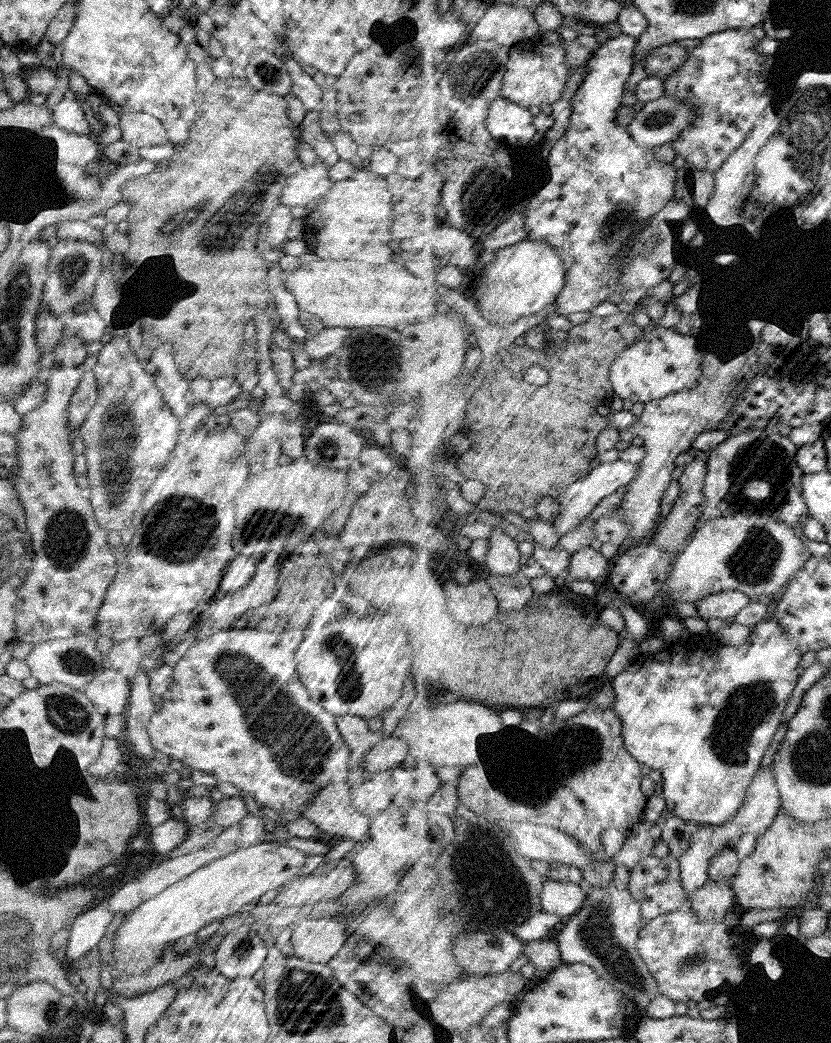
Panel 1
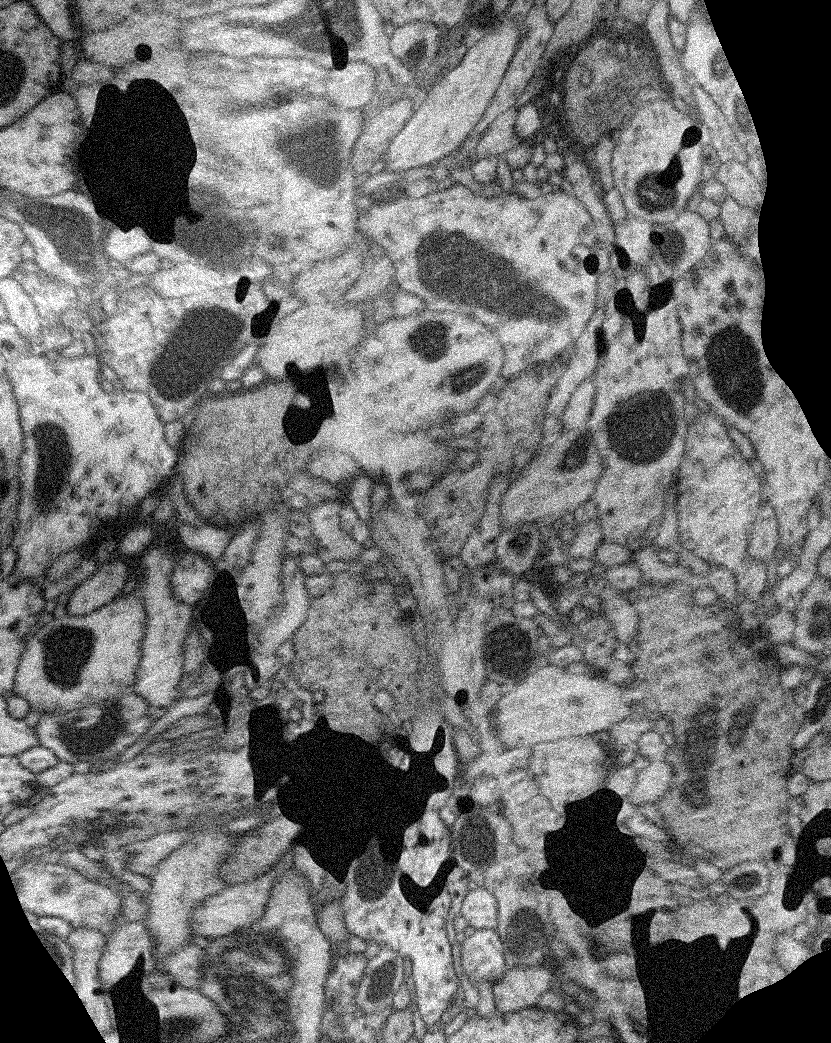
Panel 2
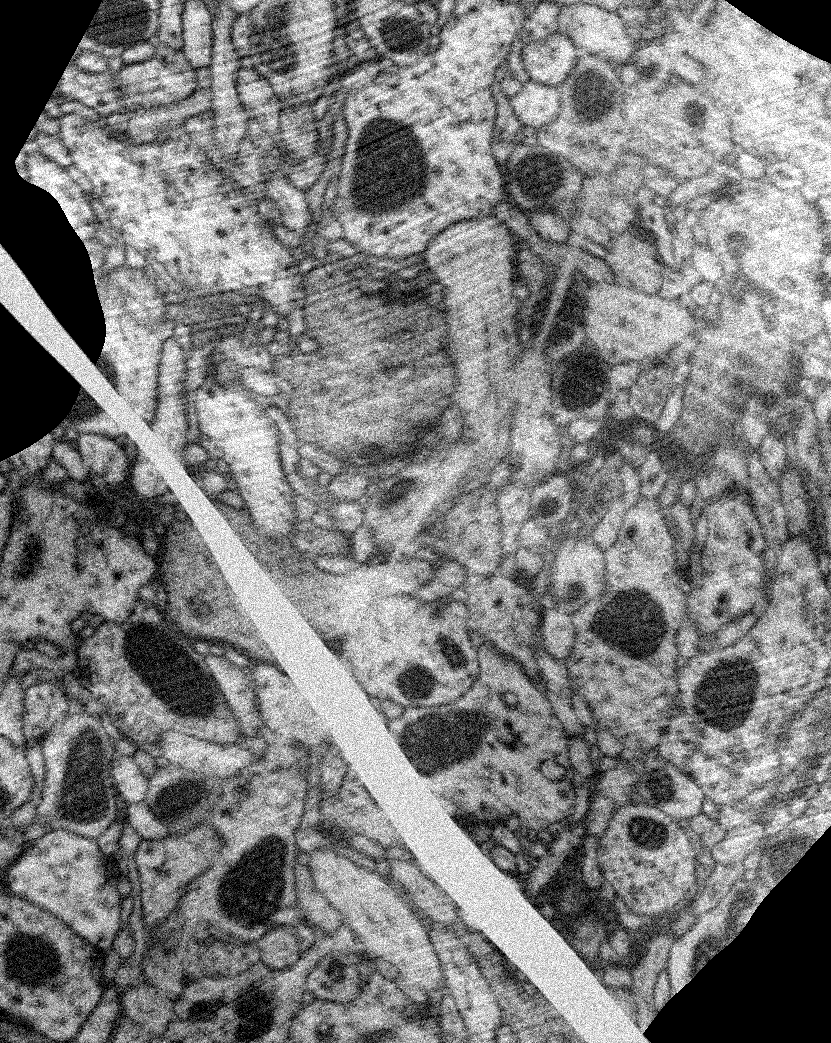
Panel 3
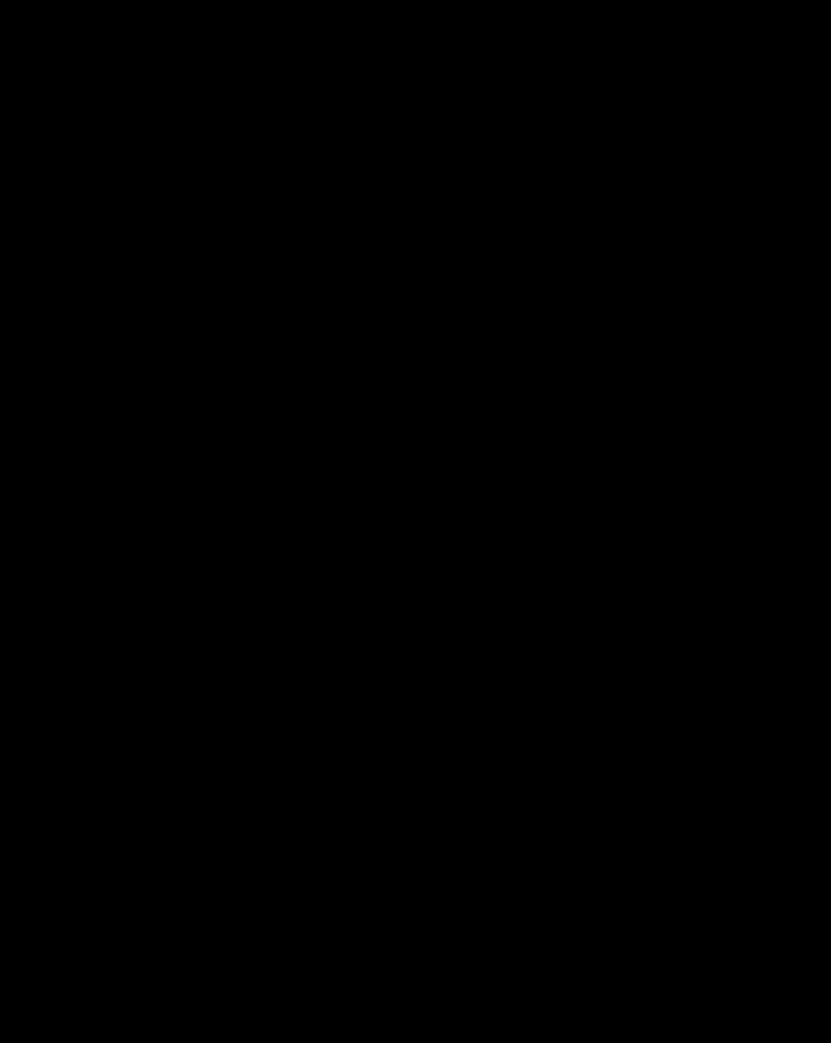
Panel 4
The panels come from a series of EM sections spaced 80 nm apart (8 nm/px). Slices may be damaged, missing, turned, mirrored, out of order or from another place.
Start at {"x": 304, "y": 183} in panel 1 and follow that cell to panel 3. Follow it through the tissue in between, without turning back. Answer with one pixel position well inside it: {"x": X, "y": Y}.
{"x": 706, "y": 262}

